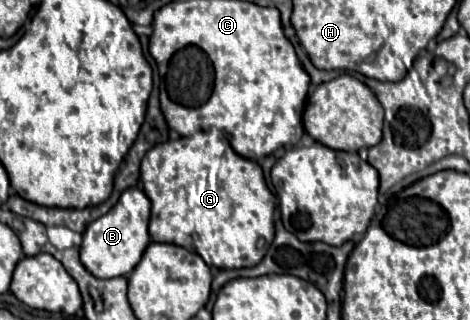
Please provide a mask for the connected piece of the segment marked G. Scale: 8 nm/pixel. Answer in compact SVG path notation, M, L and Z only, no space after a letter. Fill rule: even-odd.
M197 132L197 134L193 134L193 136L187 136L187 138L179 138L179 140L169 140L169 142L163 142L163 144L157 144L157 146L153 146L147 154L145 154L145 158L141 160L141 182L143 182L143 190L145 190L145 194L149 196L149 200L151 200L151 222L149 222L149 234L151 234L152 242L167 242L167 244L177 244L177 246L183 246L183 248L187 248L187 250L193 250L193 252L201 255L206 264L210 267L216 268L245 268L245 266L257 266L257 262L261 262L261 258L265 256L265 250L267 250L267 246L273 242L273 234L275 234L275 228L273 228L273 210L275 210L275 196L269 192L269 188L267 188L267 184L265 184L265 178L263 178L263 172L261 172L261 166L257 164L257 162L253 162L253 160L249 160L249 158L241 158L231 146L229 146L229 142L225 142L225 140L219 140L219 138L215 138L215 136L211 136L209 132ZM259 238L265 238L265 250L259 250L257 248L257 240Z

